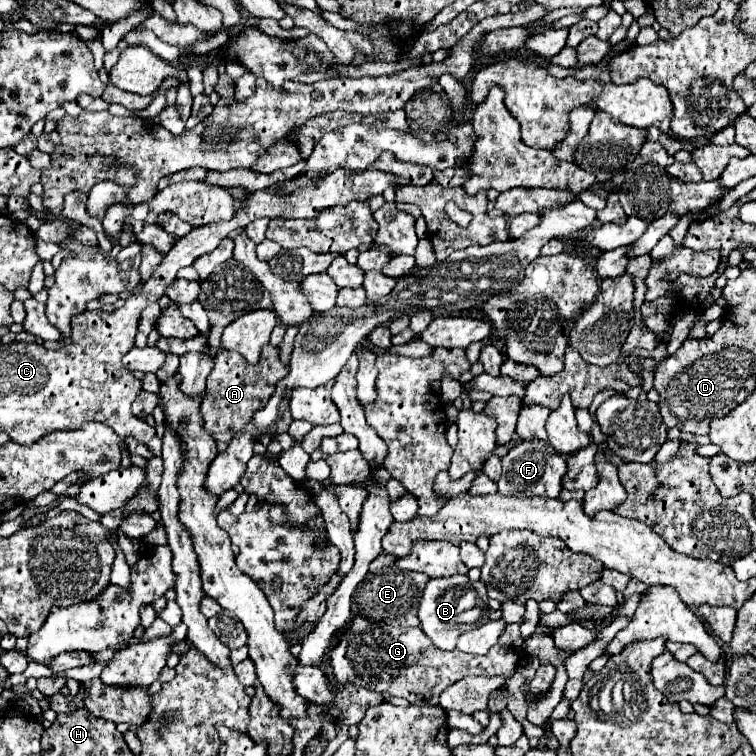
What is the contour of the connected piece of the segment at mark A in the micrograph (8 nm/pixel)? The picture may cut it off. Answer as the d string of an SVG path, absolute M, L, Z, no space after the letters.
M266 344L266 348L262 348L260 362L254 366L246 364L246 360L238 356L238 352L220 350L214 358L214 368L206 380L206 400L202 400L200 406L206 432L216 442L228 444L238 432L242 432L242 428L246 428L254 412L266 406L266 400L274 394L276 382L282 380L286 372L288 372L288 364L280 360L280 350L276 346Z

